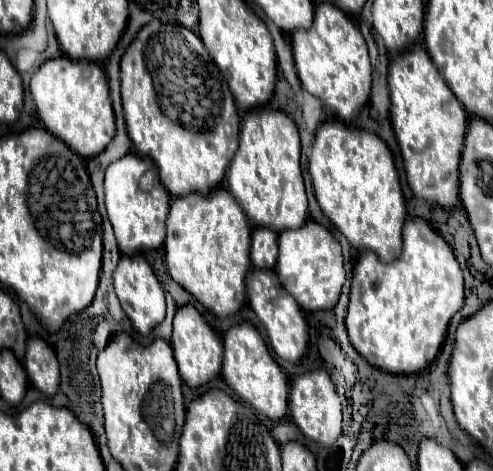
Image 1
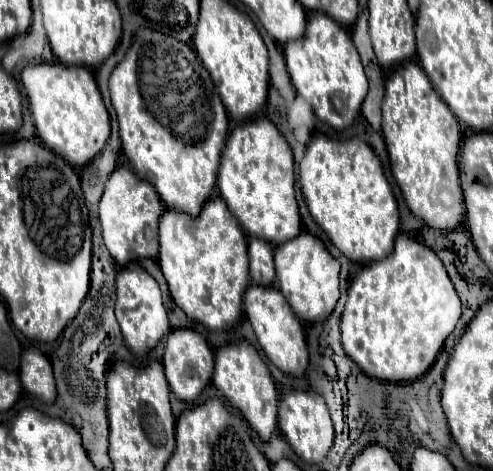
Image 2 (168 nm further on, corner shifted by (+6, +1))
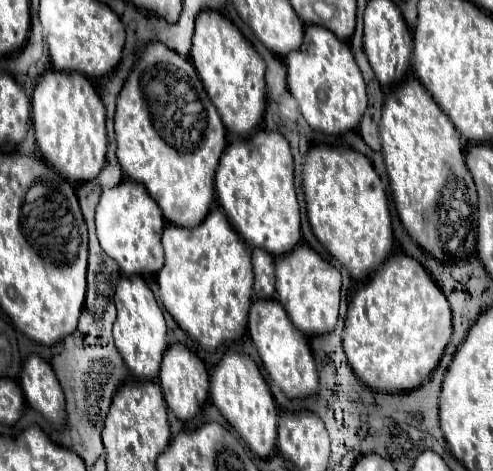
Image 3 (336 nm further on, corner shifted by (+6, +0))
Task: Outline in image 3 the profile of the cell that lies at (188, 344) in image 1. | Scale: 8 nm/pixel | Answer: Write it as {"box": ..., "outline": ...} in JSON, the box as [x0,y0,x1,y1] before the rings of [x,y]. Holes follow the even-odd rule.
{"box":[158,345,208,421],"outline":[[[172,345],[166,349],[166,353],[162,357],[158,379],[160,379],[160,387],[162,387],[162,393],[164,393],[164,399],[170,407],[170,411],[180,421],[190,421],[202,411],[202,407],[208,399],[208,371],[206,371],[204,363],[184,345]]]}

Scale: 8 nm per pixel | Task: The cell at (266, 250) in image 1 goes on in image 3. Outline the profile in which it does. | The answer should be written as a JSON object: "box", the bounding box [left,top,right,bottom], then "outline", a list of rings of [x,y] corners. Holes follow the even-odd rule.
{"box":[252,249,274,299],"outline":[[[264,249],[252,251],[254,293],[258,299],[274,299],[274,257]]]}

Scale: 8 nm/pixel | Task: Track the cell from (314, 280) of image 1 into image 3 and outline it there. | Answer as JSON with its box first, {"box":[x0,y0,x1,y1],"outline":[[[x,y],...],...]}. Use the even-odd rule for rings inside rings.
{"box":[276,245,340,335],"outline":[[[298,245],[292,253],[276,259],[276,299],[284,305],[290,321],[304,335],[330,333],[336,327],[340,303],[340,273],[308,245]]]}

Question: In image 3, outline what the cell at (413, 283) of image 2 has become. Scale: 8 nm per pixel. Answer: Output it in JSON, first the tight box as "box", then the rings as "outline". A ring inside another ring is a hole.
{"box":[344,253,452,393],"outline":[[[400,253],[390,257],[352,297],[344,329],[344,353],[358,379],[384,393],[412,391],[436,369],[452,335],[452,313],[424,267]]]}

